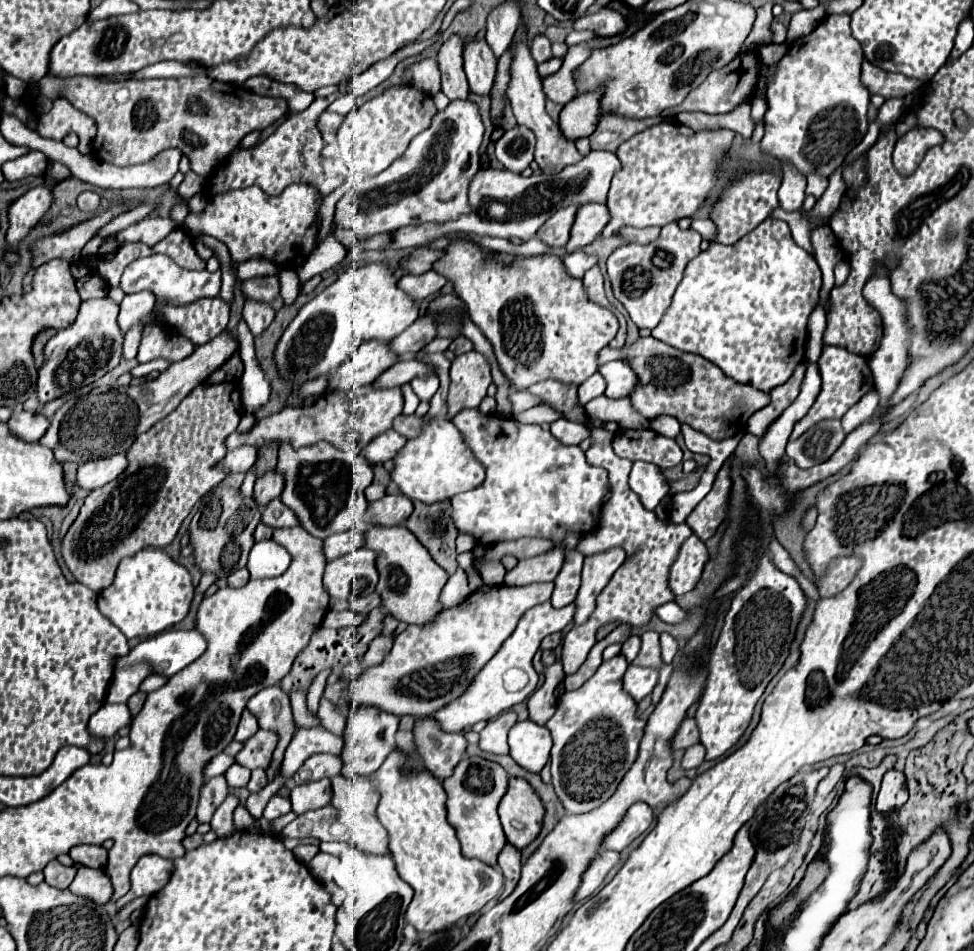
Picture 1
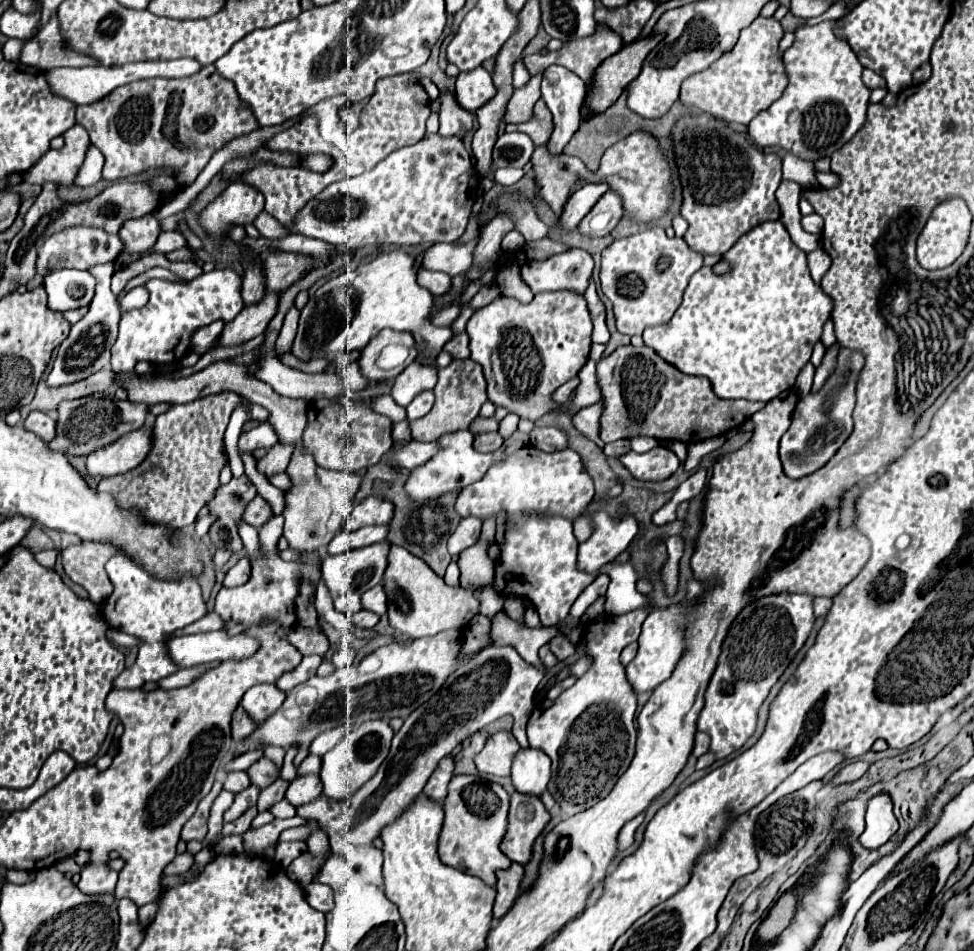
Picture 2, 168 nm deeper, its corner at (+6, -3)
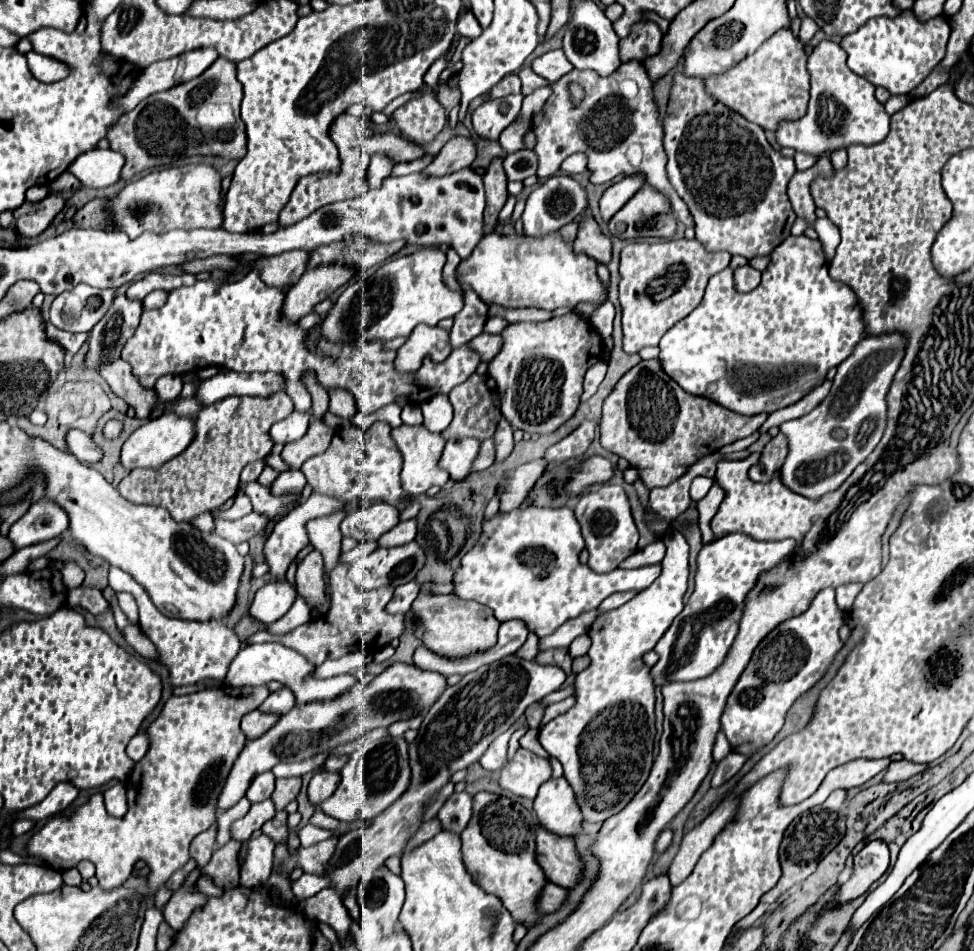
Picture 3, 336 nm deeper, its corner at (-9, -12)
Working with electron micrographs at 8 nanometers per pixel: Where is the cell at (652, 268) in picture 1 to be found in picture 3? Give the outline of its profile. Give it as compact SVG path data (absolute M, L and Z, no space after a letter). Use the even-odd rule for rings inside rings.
M696 238L660 244L632 242L620 258L620 306L624 352L636 354L644 346L658 346L668 328L686 318L702 300L708 280L730 264L728 252L708 252Z

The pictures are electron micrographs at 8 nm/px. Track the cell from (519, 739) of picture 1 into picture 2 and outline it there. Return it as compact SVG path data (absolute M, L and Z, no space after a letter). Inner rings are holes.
M527 747L517 751L513 757L511 779L517 791L541 795L547 789L547 781L551 775L551 759L539 749Z

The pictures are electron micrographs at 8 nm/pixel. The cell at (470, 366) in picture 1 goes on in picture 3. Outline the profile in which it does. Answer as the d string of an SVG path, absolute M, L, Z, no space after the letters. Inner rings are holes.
M472 374L464 384L456 386L450 392L450 404L454 408L454 420L448 426L448 432L442 432L442 436L446 440L454 440L454 438L460 440L460 438L466 438L466 436L486 440L486 438L490 438L494 434L498 422L502 420L498 388L496 388L496 382L488 374L484 374L484 376Z

